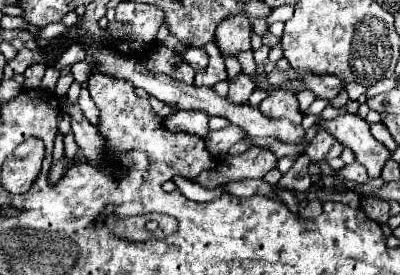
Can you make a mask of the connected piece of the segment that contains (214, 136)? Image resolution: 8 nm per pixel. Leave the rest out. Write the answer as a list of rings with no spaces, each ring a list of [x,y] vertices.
[[[225,127],[219,131],[211,131],[205,139],[205,145],[211,151],[211,155],[223,157],[223,155],[227,155],[229,147],[235,145],[237,141],[241,141],[243,137],[245,137],[245,131],[241,127]]]

